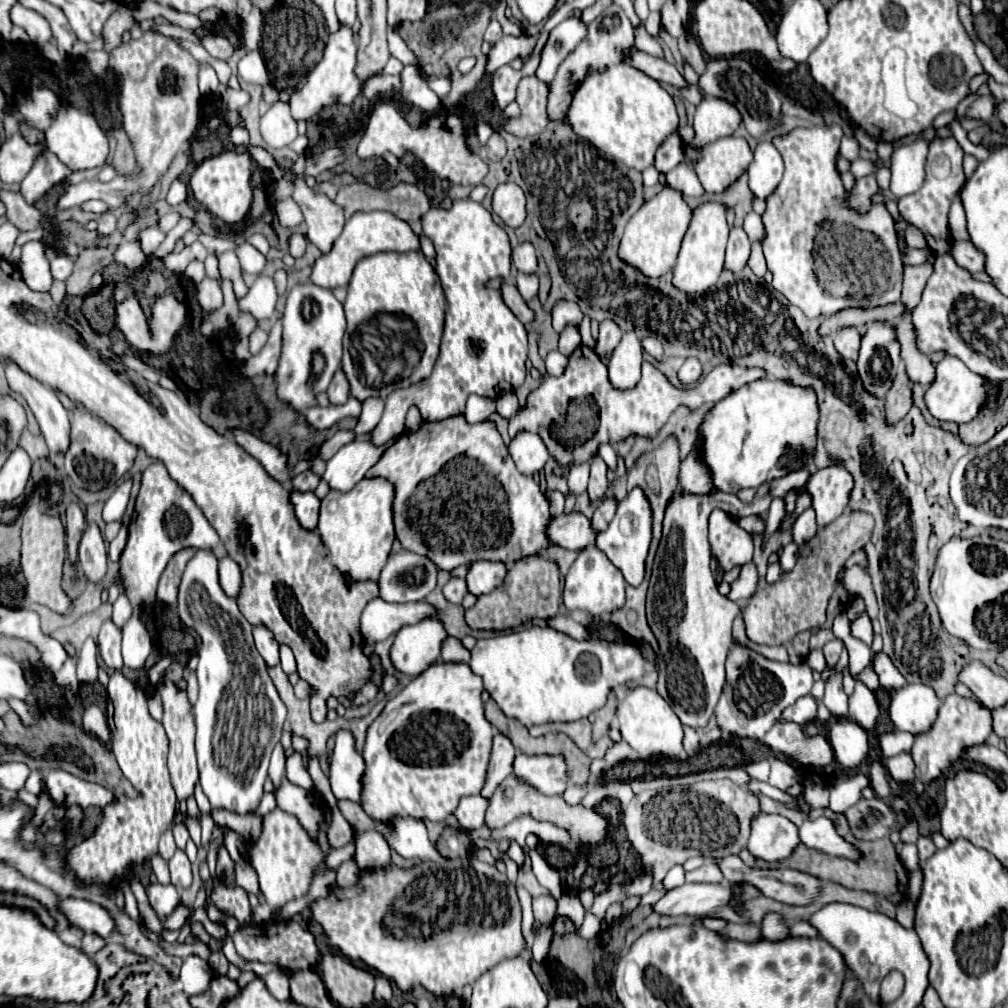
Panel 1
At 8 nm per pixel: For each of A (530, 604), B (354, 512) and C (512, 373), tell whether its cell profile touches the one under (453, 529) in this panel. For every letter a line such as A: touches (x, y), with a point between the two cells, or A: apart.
A: touches (522, 557)
B: touches (391, 502)
C: touches (443, 418)

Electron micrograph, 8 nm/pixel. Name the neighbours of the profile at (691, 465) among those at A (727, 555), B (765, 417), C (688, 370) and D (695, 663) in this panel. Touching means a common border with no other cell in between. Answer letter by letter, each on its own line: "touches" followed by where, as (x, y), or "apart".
A: apart
B: touches (705, 465)
C: apart
D: touches (693, 494)

